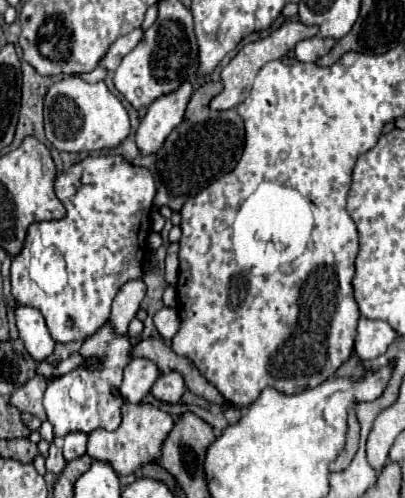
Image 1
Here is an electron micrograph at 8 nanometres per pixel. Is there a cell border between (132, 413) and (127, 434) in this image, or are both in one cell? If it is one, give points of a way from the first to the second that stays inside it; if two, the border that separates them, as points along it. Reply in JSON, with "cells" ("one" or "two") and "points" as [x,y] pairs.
{"cells":"one","points":[[129,424]]}

